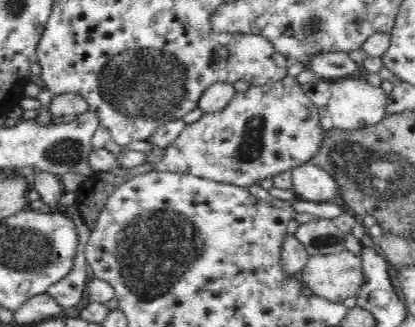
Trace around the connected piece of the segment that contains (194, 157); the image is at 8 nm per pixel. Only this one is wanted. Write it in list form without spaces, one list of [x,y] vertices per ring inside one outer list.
[[[285,76],[282,81],[257,86],[253,84],[245,93],[236,93],[233,100],[219,113],[203,113],[201,118],[185,125],[173,145],[165,147],[163,159],[153,169],[163,172],[189,174],[195,177],[249,188],[260,179],[272,179],[277,174],[306,164],[319,151],[324,140],[319,109],[305,94],[295,76]]]

